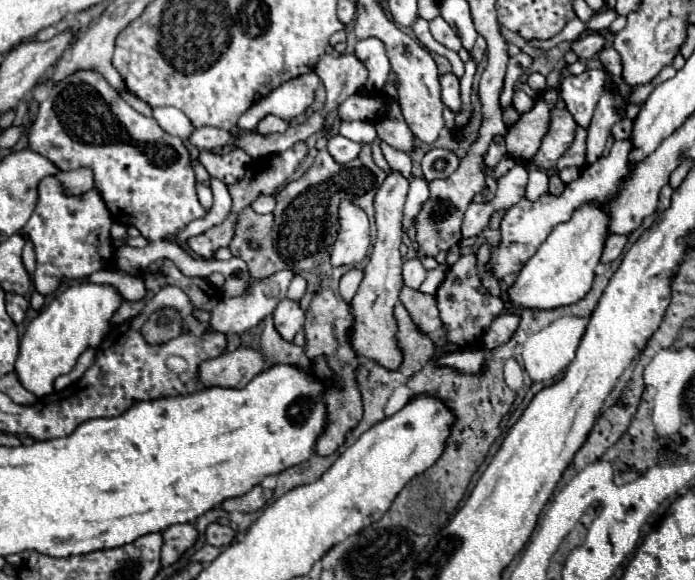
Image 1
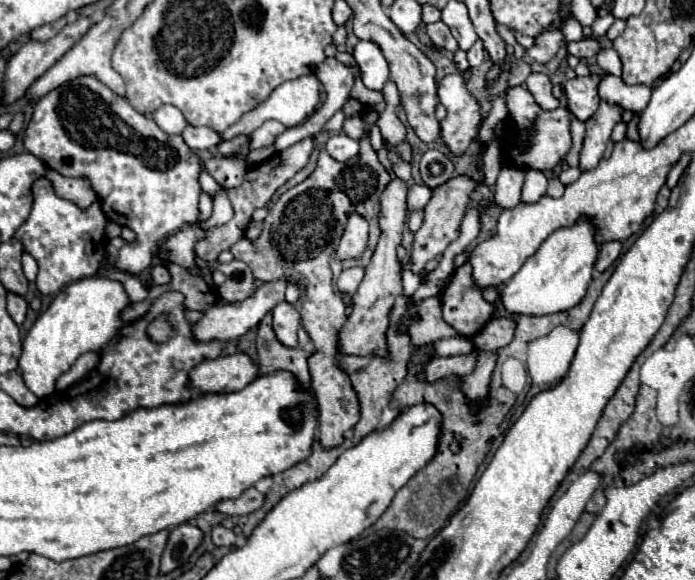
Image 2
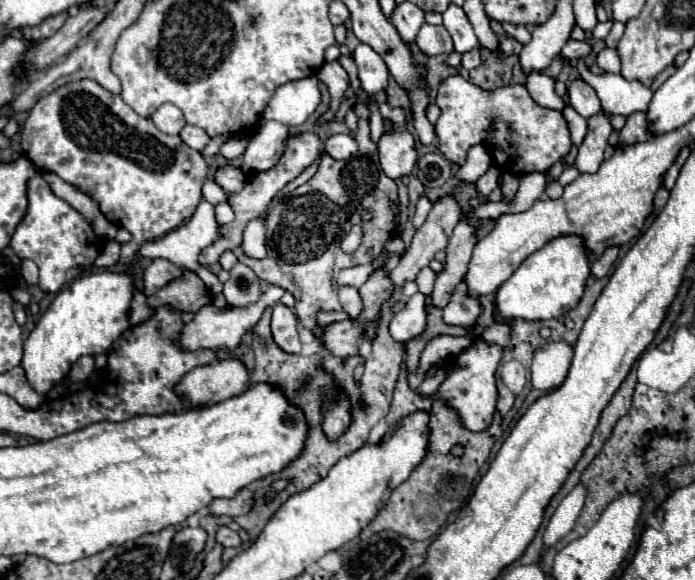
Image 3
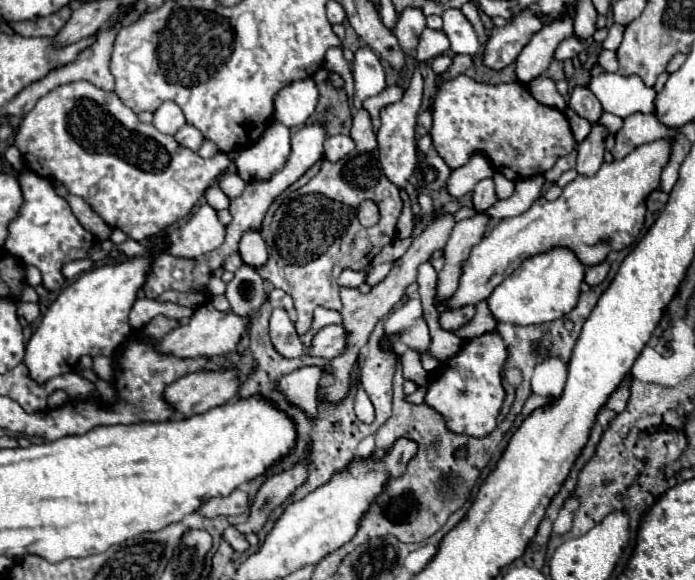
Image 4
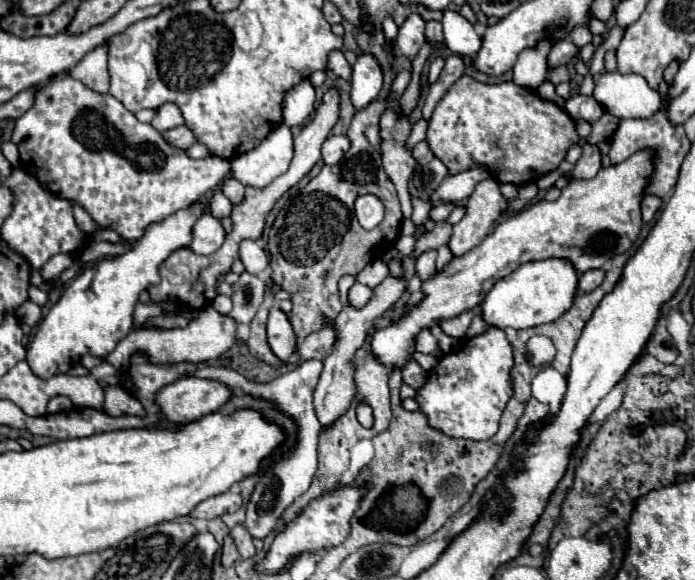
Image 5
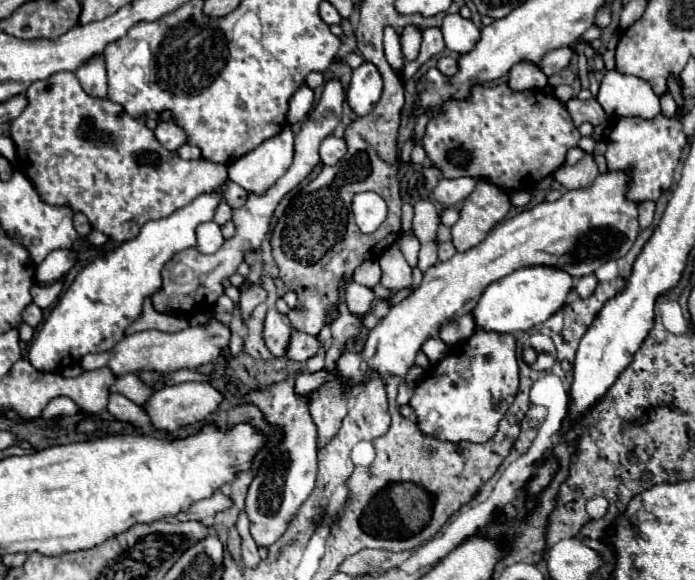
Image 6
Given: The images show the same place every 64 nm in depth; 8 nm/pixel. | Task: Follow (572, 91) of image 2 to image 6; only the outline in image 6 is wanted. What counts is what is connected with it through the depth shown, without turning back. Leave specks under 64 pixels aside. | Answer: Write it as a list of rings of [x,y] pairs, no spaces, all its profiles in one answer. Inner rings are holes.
[[[572,98],[572,100],[566,102],[566,108],[568,108],[568,112],[570,112],[570,116],[572,116],[576,128],[578,128],[582,122],[590,122],[590,124],[598,126],[598,124],[604,124],[604,122],[608,120],[608,114],[604,116],[602,106],[600,106],[594,98],[590,98],[590,100],[586,100],[586,102],[582,102],[582,100],[578,100],[578,98]]]

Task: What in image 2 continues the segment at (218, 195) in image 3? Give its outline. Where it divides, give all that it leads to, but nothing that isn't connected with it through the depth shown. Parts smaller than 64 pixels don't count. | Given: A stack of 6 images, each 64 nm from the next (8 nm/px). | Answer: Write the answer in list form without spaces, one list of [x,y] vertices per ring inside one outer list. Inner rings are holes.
[[[202,170],[202,174],[200,174],[200,186],[202,186],[202,192],[210,194],[212,198],[220,192],[220,184],[206,170]]]

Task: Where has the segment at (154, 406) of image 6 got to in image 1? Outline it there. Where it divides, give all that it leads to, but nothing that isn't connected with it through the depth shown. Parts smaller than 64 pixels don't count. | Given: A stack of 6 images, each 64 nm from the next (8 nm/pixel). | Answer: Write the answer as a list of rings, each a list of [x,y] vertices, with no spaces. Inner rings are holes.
[[[238,348],[224,352],[218,358],[202,362],[198,368],[198,380],[204,386],[226,386],[242,388],[256,374],[264,370],[264,356],[252,348]]]

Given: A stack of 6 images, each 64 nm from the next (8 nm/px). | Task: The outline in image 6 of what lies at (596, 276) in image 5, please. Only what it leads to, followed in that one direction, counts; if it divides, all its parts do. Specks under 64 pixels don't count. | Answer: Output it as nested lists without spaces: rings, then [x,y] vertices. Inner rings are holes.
[[[594,274],[582,276],[582,278],[578,280],[578,286],[576,286],[576,294],[578,294],[580,298],[588,298],[588,296],[594,292],[596,284],[598,284],[598,280],[594,278]]]

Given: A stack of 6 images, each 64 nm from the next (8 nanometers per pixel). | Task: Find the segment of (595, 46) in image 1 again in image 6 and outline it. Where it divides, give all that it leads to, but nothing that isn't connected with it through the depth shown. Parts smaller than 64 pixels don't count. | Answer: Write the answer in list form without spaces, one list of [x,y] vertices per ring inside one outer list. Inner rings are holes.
[[[570,48],[552,50],[550,54],[546,54],[546,58],[542,58],[542,62],[538,62],[538,68],[540,68],[546,76],[552,76],[552,74],[556,74],[556,72],[560,72],[562,68],[568,66],[572,54],[574,54],[574,52],[572,52]]]

